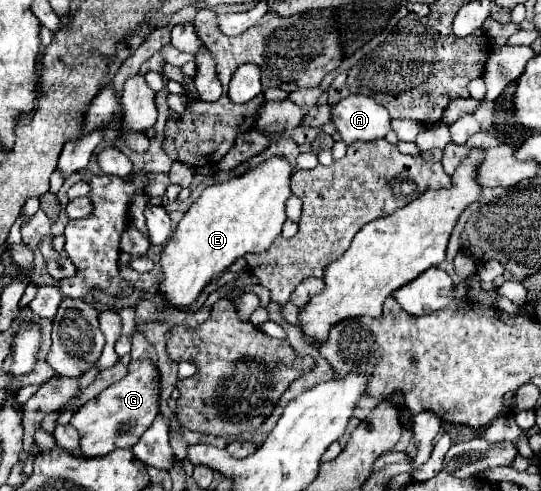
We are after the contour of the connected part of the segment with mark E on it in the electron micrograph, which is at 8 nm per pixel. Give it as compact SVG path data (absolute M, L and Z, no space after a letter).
M272 156L240 176L204 188L162 252L160 292L164 292L170 308L192 304L202 288L236 258L270 248L270 244L282 234L286 222L286 200L292 196L292 172L294 166L286 156Z

